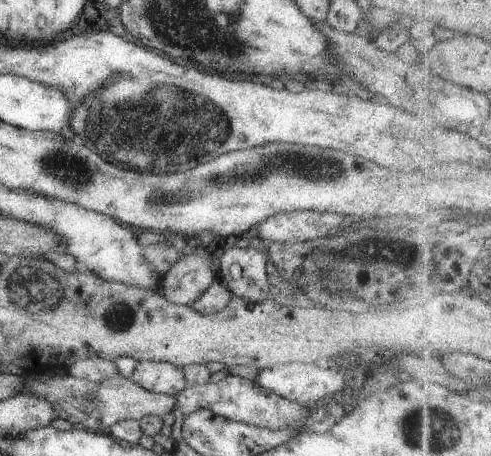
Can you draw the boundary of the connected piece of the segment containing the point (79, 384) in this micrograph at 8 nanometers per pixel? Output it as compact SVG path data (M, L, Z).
M71 375L56 376L54 380L38 383L37 379L26 379L20 386L20 394L32 394L44 398L52 404L56 418L72 423L72 428L82 428L95 434L109 435L109 429L116 423L127 419L142 419L155 415L166 417L174 409L176 396L166 396L144 390L129 377L116 376L103 382L91 382Z

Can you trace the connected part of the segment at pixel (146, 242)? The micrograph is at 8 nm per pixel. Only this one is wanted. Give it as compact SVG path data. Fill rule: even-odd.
M143 230L137 233L137 242L142 246L142 254L152 268L156 284L152 291L161 293L162 280L172 269L172 266L182 255L182 250L192 244L184 234L160 233L157 231Z

